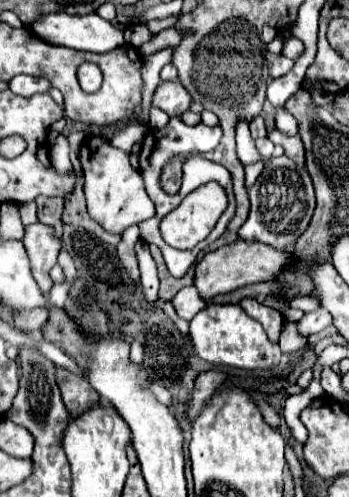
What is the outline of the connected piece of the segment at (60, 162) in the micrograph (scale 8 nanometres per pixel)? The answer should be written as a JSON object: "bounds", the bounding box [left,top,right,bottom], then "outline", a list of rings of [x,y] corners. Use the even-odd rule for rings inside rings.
{"bounds":[51,134,73,175],"outline":[[[59,134],[57,140],[55,140],[55,144],[53,144],[53,148],[51,148],[51,162],[53,162],[55,170],[61,175],[69,173],[73,168],[69,152],[69,140]]]}

